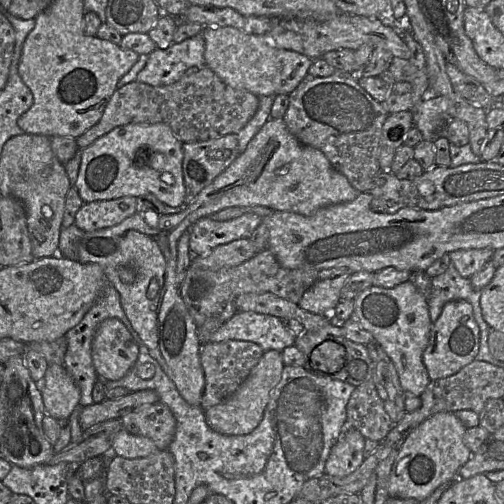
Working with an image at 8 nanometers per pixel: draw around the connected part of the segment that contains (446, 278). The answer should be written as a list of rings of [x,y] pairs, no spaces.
[[[450,263],[444,273],[432,278],[432,290],[430,296],[427,299],[429,316],[432,323],[434,323],[439,318],[442,309],[447,302],[464,300],[471,304],[474,319],[479,327],[480,323],[475,316],[475,308],[480,308],[480,296],[481,290],[474,288],[470,279],[462,277],[455,266]]]

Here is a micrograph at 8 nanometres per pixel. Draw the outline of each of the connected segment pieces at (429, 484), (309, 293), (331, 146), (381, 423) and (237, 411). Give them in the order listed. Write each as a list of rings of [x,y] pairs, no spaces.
[[[438,412],[417,426],[405,439],[398,451],[387,479],[387,491],[390,497],[414,498],[419,502],[427,498],[435,489],[458,478],[460,468],[469,460],[472,453],[464,443],[467,428],[453,412]]]
[[[343,274],[331,279],[317,280],[305,291],[298,306],[314,314],[330,316],[340,301],[341,291],[349,277],[350,274]]]
[[[336,70],[332,75],[328,77],[316,77],[307,74],[306,77],[299,83],[297,88],[289,94],[289,106],[283,117],[283,120],[288,130],[304,145],[311,146],[319,149],[324,153],[332,166],[342,173],[350,182],[350,184],[358,191],[358,193],[368,192],[371,188],[371,183],[374,177],[380,172],[379,166],[379,143],[382,133],[382,127],[385,119],[389,113],[384,108],[382,103],[376,101],[365,89],[363,89],[356,78],[356,75],[352,75],[342,70]]]
[[[372,380],[355,388],[346,411],[346,426],[357,429],[365,439],[380,442],[394,426]]]
[[[265,351],[259,363],[239,389],[225,401],[205,411],[209,427],[225,435],[247,435],[255,430],[263,419],[271,392],[279,383],[284,366],[282,352]]]

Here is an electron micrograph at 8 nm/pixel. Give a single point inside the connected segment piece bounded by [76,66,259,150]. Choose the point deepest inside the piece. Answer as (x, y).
(200, 106)

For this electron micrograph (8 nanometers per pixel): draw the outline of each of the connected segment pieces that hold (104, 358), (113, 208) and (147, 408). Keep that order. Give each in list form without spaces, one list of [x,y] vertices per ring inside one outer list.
[[[117,318],[100,323],[92,341],[92,361],[98,378],[117,381],[135,365],[139,346]]]
[[[120,197],[84,203],[75,216],[74,224],[84,232],[110,228],[137,212],[138,198]]]
[[[158,402],[152,405],[143,405],[125,414],[120,418],[123,429],[134,435],[151,439],[158,449],[168,450],[176,431],[176,419],[168,406]]]

